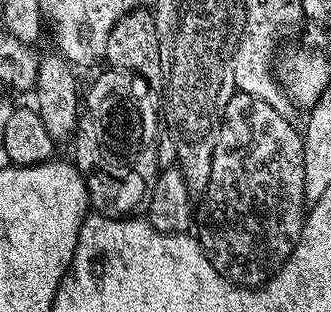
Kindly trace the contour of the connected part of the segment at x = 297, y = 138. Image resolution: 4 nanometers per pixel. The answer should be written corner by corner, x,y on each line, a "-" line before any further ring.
235,92
232,100
228,100
228,108
224,108
220,136
212,156
212,176
196,214
196,237
212,268
237,286
261,286
289,263
290,253
298,245
308,210
304,196
304,148
299,127
294,127
286,117
283,111
272,108
272,104
241,92

